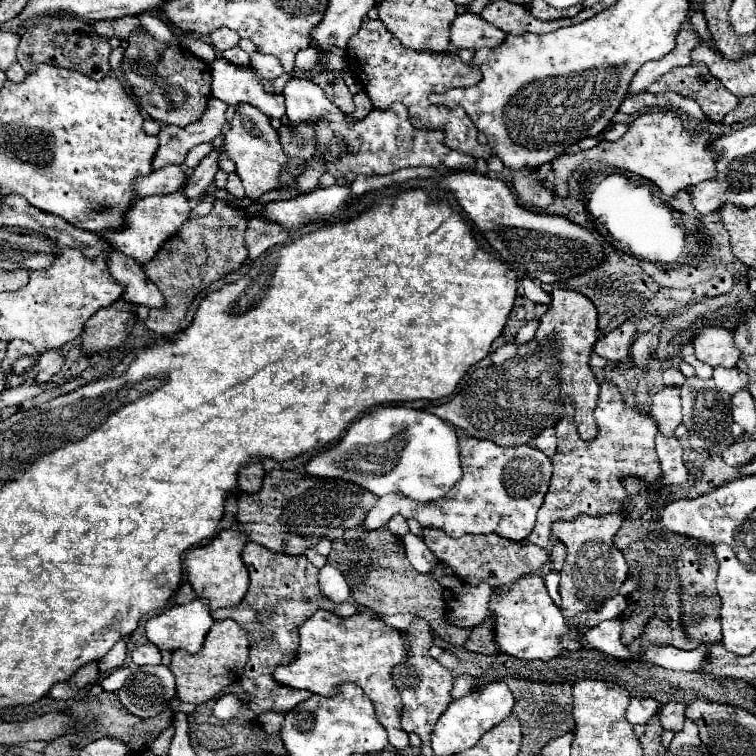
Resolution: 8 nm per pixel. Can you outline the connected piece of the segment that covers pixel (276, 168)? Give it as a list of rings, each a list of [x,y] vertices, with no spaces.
[[[239,104],[239,110],[231,122],[231,132],[225,134],[225,152],[237,166],[237,174],[243,180],[243,188],[247,192],[247,198],[257,200],[261,194],[269,190],[281,188],[281,172],[289,170],[293,180],[303,174],[305,162],[289,158],[283,152],[283,146],[279,144],[279,136],[275,128],[269,124],[269,118],[255,106]]]

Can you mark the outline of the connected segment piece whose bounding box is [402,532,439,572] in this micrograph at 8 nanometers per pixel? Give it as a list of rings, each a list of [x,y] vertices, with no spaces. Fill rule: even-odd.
[[[409,532],[402,540],[404,548],[407,550],[407,558],[413,564],[413,568],[417,568],[421,572],[431,572],[439,564],[437,556],[425,546],[425,542],[419,536]]]

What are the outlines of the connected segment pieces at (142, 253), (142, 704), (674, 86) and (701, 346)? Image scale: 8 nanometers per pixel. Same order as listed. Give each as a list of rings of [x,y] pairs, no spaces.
[[[183,188],[167,196],[147,196],[147,198],[139,198],[133,204],[133,208],[129,210],[127,226],[123,230],[101,232],[99,236],[107,244],[111,244],[111,252],[121,252],[125,256],[131,256],[137,264],[145,266],[155,256],[155,252],[161,248],[161,244],[169,240],[169,236],[173,236],[177,228],[181,228],[181,224],[189,218],[189,214],[191,214],[191,208],[183,196]]]
[[[139,666],[117,696],[131,714],[153,718],[175,698],[175,676],[167,666]]]
[[[689,64],[675,68],[673,72],[667,72],[665,76],[657,78],[655,84],[651,84],[647,90],[651,94],[661,94],[669,90],[683,94],[695,100],[711,122],[721,122],[723,116],[739,102],[737,96],[733,96],[715,76],[711,76],[705,64]]]
[[[705,326],[691,340],[691,344],[695,348],[695,356],[713,368],[717,364],[733,368],[741,356],[739,348],[733,342],[733,334],[723,326]]]

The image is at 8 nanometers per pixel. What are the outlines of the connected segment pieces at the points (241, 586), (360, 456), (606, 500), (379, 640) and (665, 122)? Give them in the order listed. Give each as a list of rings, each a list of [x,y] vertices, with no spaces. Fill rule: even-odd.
[[[229,528],[229,530],[219,532],[217,538],[213,538],[209,544],[191,548],[185,554],[187,580],[199,598],[209,600],[211,610],[233,606],[233,604],[241,602],[241,598],[245,596],[245,592],[249,588],[249,578],[247,578],[249,572],[245,572],[245,566],[241,564],[241,548],[245,546],[245,542],[247,540],[245,540],[243,532]]]
[[[379,406],[355,420],[333,450],[311,456],[301,470],[315,478],[353,482],[375,496],[401,492],[411,500],[429,502],[439,500],[461,478],[459,442],[455,428],[429,412],[407,406]]]
[[[605,378],[599,382],[599,400],[595,408],[599,436],[593,442],[585,442],[580,438],[573,422],[573,401],[569,399],[571,398],[565,399],[565,412],[555,426],[557,452],[551,458],[553,476],[549,492],[541,506],[541,516],[537,516],[537,524],[529,534],[529,542],[541,548],[549,546],[551,524],[557,520],[575,520],[583,514],[623,514],[631,520],[641,518],[657,502],[663,484],[663,472],[655,452],[657,422],[649,412],[627,406],[619,388],[609,378]],[[629,476],[643,482],[647,490],[631,498],[623,488],[623,482]]]
[[[319,610],[299,626],[299,638],[301,642],[295,660],[287,664],[287,668],[277,666],[273,680],[283,686],[309,690],[319,696],[333,696],[343,682],[359,684],[373,702],[375,716],[389,734],[389,744],[397,750],[405,750],[409,746],[409,736],[399,724],[401,700],[391,680],[393,666],[401,664],[401,658],[405,658],[405,640],[401,638],[401,632],[385,626],[379,620],[373,620],[365,612],[359,612],[351,618],[339,618],[327,610]]]
[[[663,110],[663,112],[651,112],[651,114],[641,114],[627,130],[623,138],[617,142],[599,142],[599,146],[591,150],[579,150],[575,154],[565,154],[559,156],[553,164],[553,182],[543,182],[553,194],[557,196],[567,196],[567,178],[571,172],[577,168],[579,160],[595,160],[603,162],[607,166],[615,166],[621,170],[629,170],[633,174],[639,174],[653,184],[659,186],[659,190],[667,196],[675,196],[681,190],[689,190],[689,186],[695,186],[703,180],[715,180],[717,170],[717,154],[713,152],[711,144],[717,138],[717,134],[709,132],[697,132],[689,130],[683,126],[683,118],[675,114],[673,110]]]

